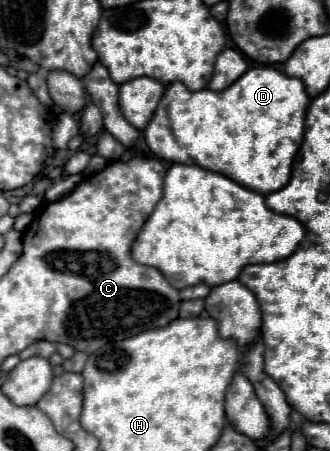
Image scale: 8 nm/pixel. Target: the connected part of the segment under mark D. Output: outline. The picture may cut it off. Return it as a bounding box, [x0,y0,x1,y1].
[144,67,310,195]

